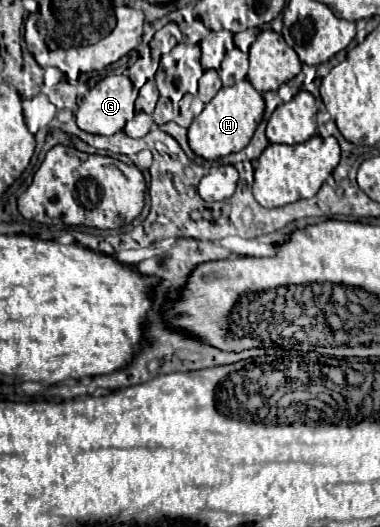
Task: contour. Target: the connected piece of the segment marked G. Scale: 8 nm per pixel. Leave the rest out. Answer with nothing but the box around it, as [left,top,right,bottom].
[76,75,138,135]

